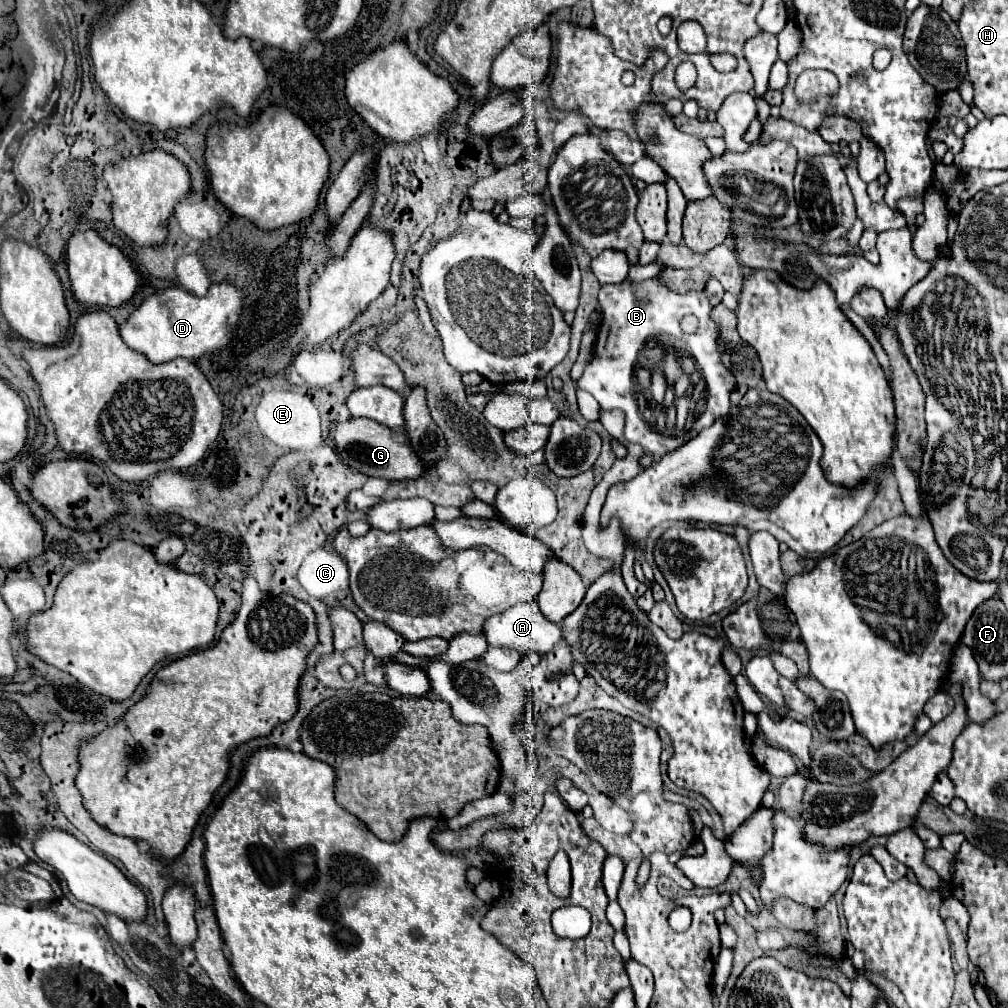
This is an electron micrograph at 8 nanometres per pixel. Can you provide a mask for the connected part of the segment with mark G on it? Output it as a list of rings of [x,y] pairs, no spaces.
[[[352,418],[348,422],[336,424],[334,442],[342,460],[366,476],[378,476],[390,482],[392,480],[402,482],[402,480],[416,480],[424,472],[424,464],[412,450],[404,430],[392,430],[370,418]]]

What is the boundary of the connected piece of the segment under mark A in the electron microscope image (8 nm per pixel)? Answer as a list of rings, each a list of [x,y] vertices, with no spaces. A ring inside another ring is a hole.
[[[526,602],[526,604],[516,604],[510,610],[494,614],[490,620],[486,620],[484,638],[488,640],[490,646],[506,646],[506,648],[514,648],[524,654],[534,652],[542,656],[550,652],[552,646],[562,640],[562,626],[546,620],[538,608],[538,602]]]

